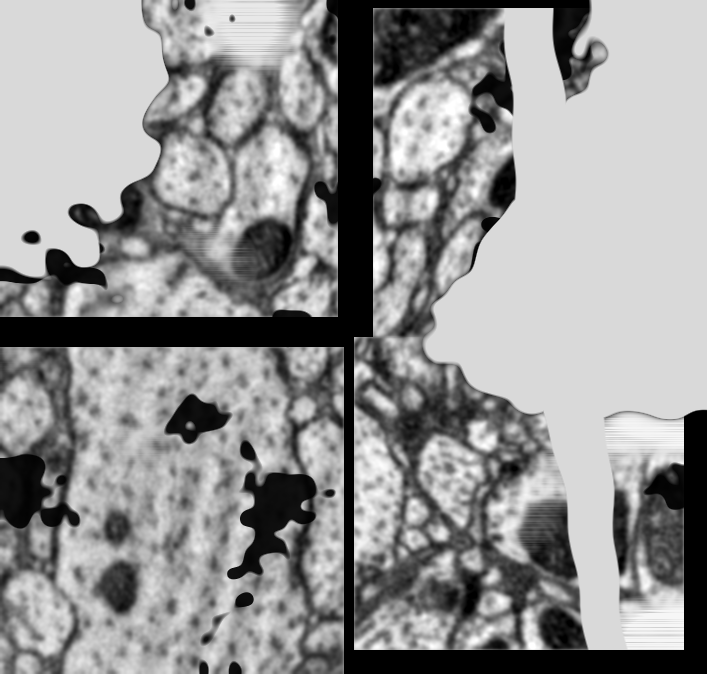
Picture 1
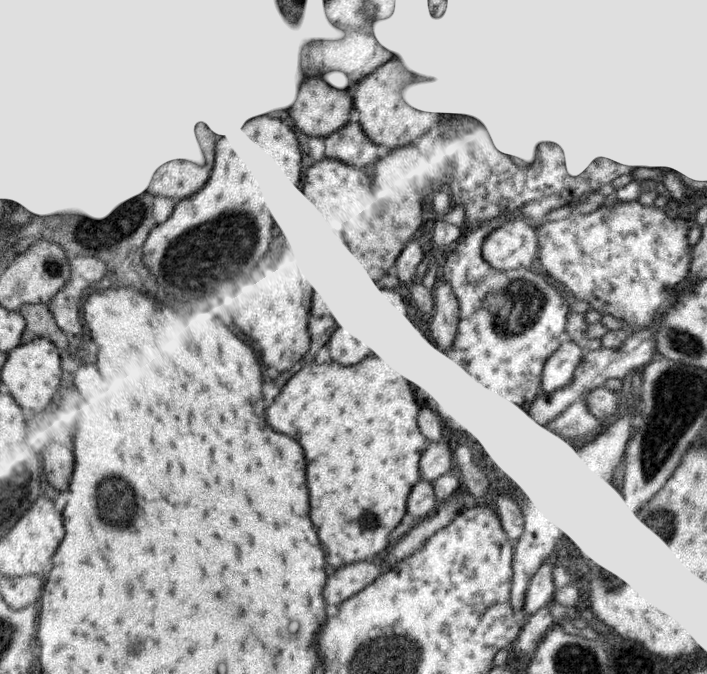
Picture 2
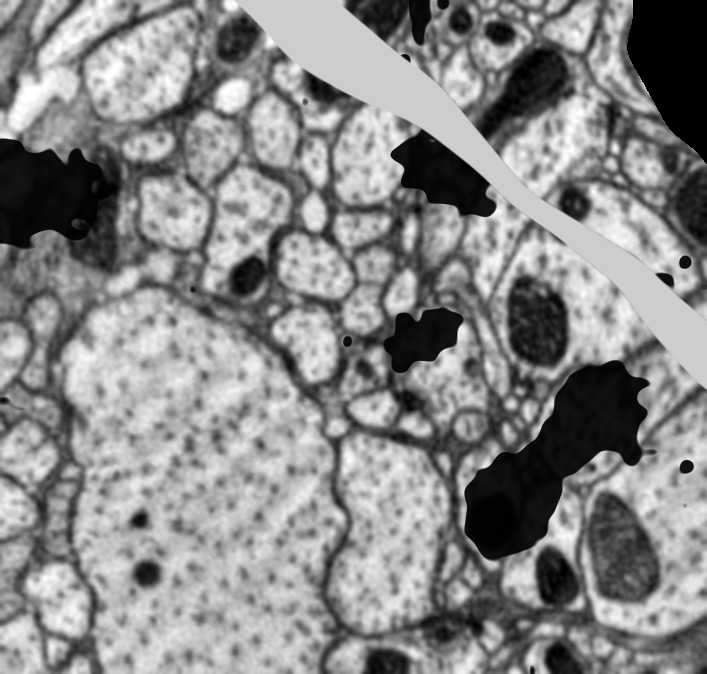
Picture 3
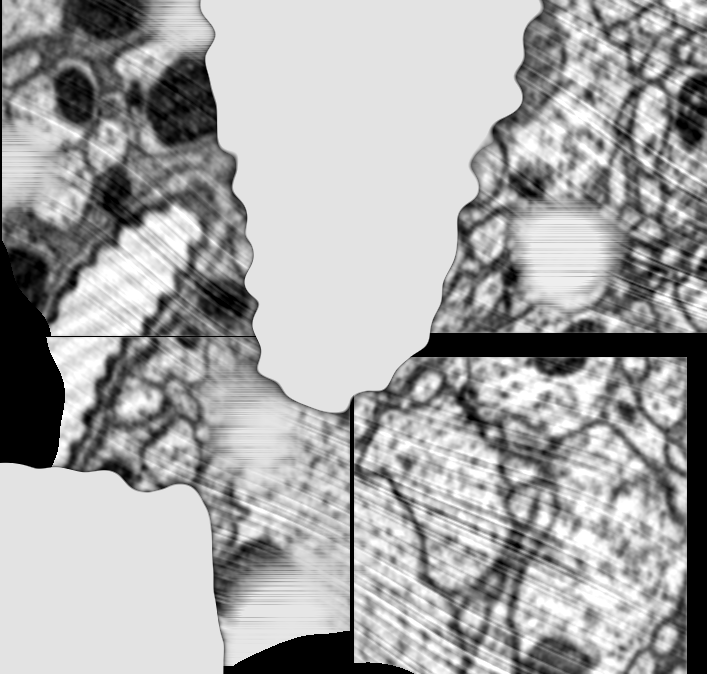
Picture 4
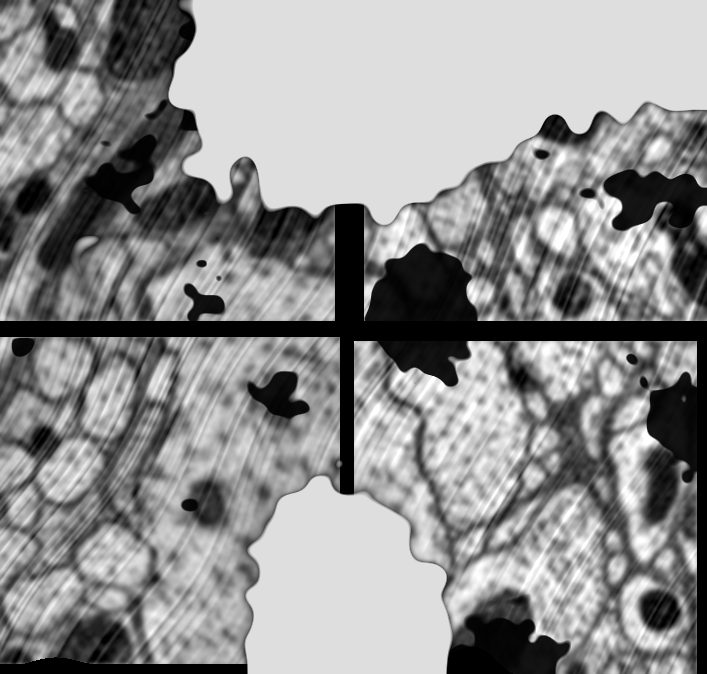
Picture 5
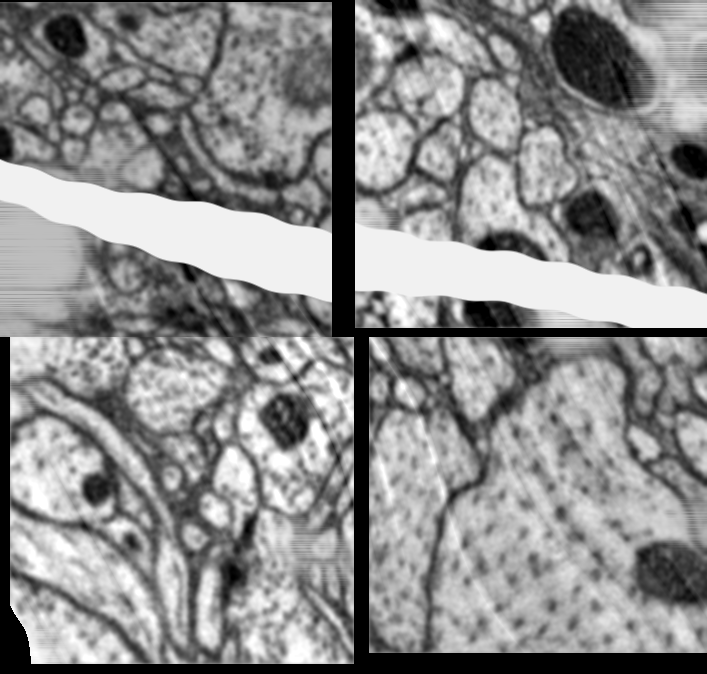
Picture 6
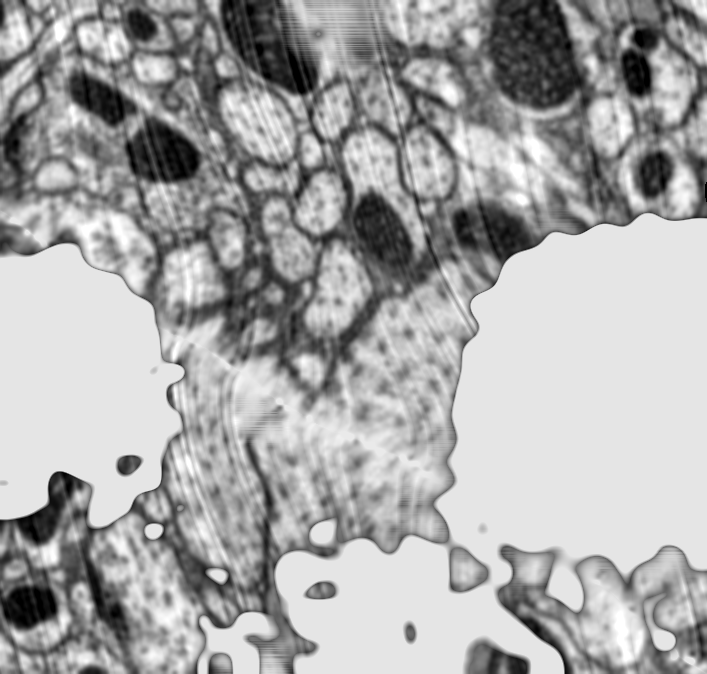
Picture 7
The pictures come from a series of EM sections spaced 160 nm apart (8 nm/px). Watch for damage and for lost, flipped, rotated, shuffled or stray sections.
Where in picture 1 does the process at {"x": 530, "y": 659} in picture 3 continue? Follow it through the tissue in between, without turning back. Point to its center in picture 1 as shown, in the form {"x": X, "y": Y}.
{"x": 560, "y": 640}

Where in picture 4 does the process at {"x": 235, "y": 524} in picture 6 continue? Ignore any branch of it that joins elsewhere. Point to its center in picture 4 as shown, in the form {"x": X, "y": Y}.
{"x": 635, "y": 361}

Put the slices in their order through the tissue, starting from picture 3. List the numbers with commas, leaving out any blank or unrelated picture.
3, 1, 7, 5, 2, 6, 4

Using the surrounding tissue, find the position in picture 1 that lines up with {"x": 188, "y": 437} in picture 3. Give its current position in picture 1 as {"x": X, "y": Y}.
{"x": 170, "y": 401}

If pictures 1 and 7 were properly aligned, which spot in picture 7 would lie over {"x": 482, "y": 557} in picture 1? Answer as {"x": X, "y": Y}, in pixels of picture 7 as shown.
{"x": 111, "y": 534}

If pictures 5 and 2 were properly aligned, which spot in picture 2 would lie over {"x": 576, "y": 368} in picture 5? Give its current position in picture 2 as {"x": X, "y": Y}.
{"x": 514, "y": 364}

